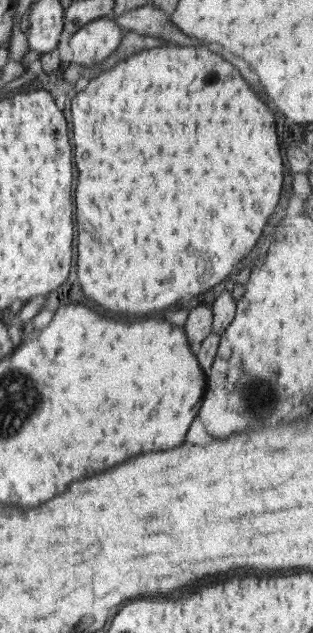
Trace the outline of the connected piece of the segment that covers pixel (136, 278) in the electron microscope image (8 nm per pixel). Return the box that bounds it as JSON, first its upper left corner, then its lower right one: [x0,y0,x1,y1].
[71,44,283,313]

